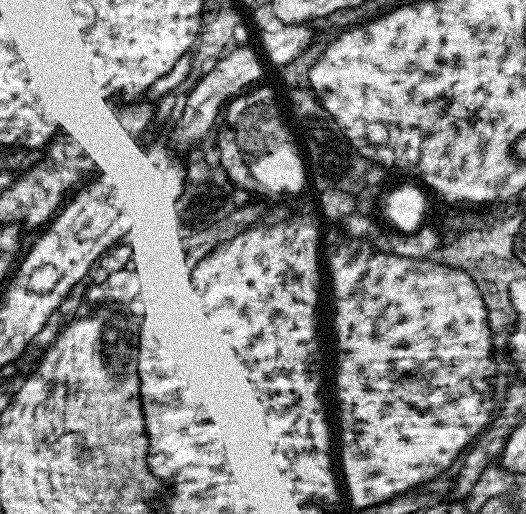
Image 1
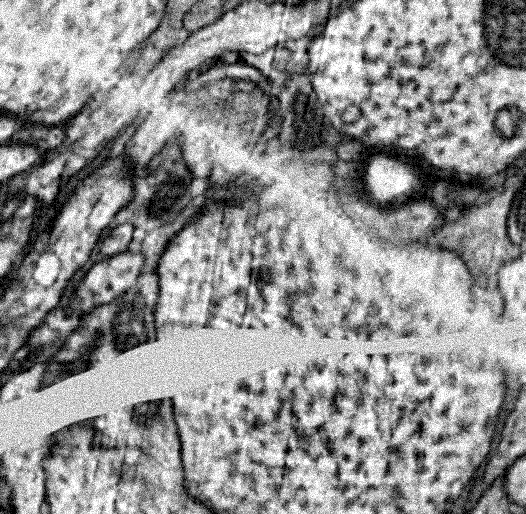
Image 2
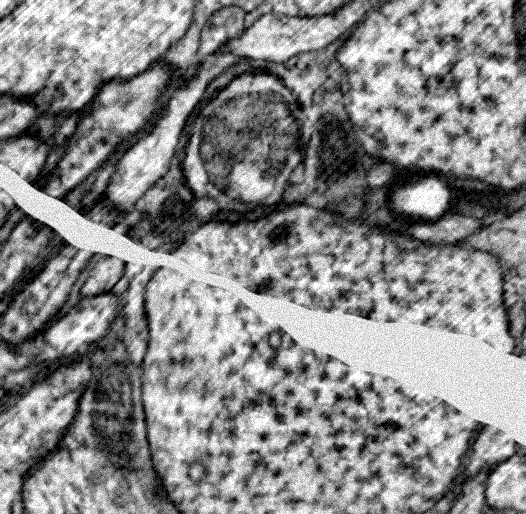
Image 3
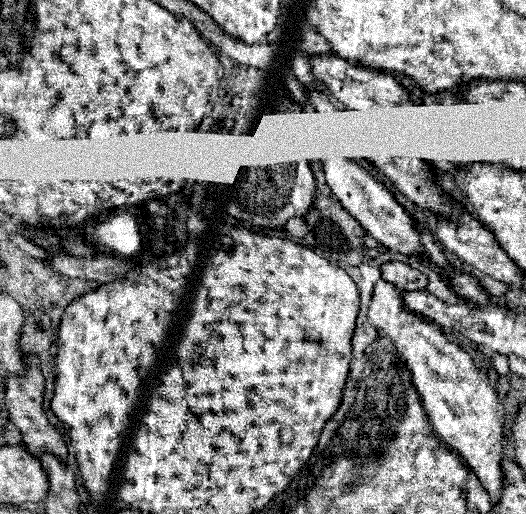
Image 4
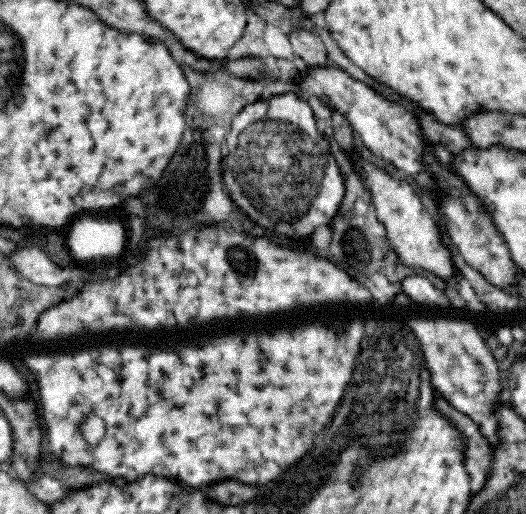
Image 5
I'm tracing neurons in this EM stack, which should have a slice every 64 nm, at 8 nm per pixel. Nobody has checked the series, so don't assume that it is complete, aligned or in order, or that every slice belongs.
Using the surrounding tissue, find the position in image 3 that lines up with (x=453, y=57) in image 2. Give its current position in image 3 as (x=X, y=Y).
(x=481, y=58)

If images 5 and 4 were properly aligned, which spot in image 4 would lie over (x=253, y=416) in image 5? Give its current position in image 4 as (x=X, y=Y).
(x=241, y=452)

